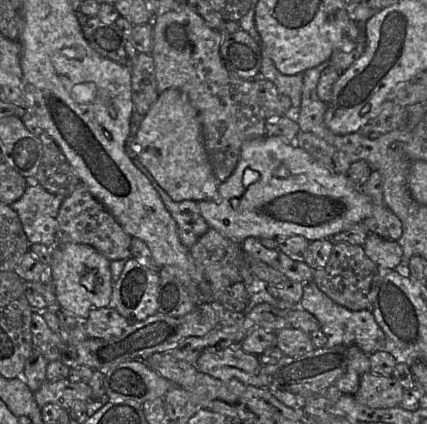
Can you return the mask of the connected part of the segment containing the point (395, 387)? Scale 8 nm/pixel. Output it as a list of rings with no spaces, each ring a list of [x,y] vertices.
[[[372,371],[362,375],[354,398],[371,408],[398,407],[403,398],[404,387],[392,376]]]

